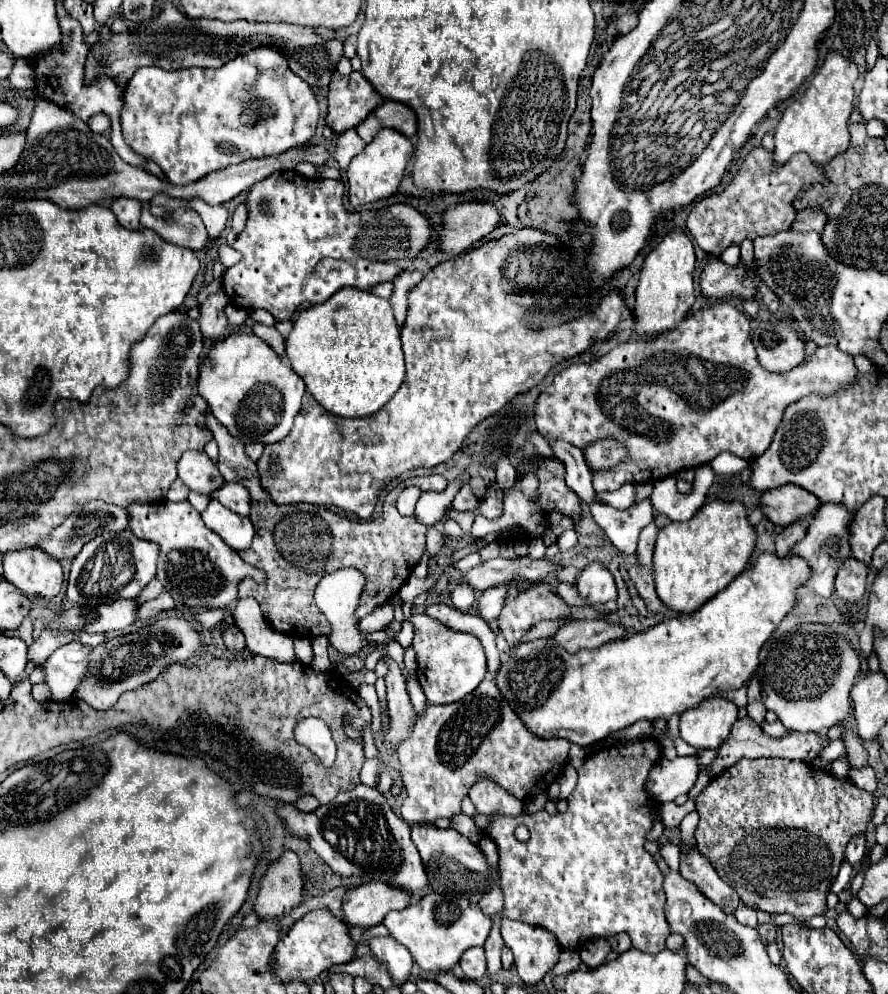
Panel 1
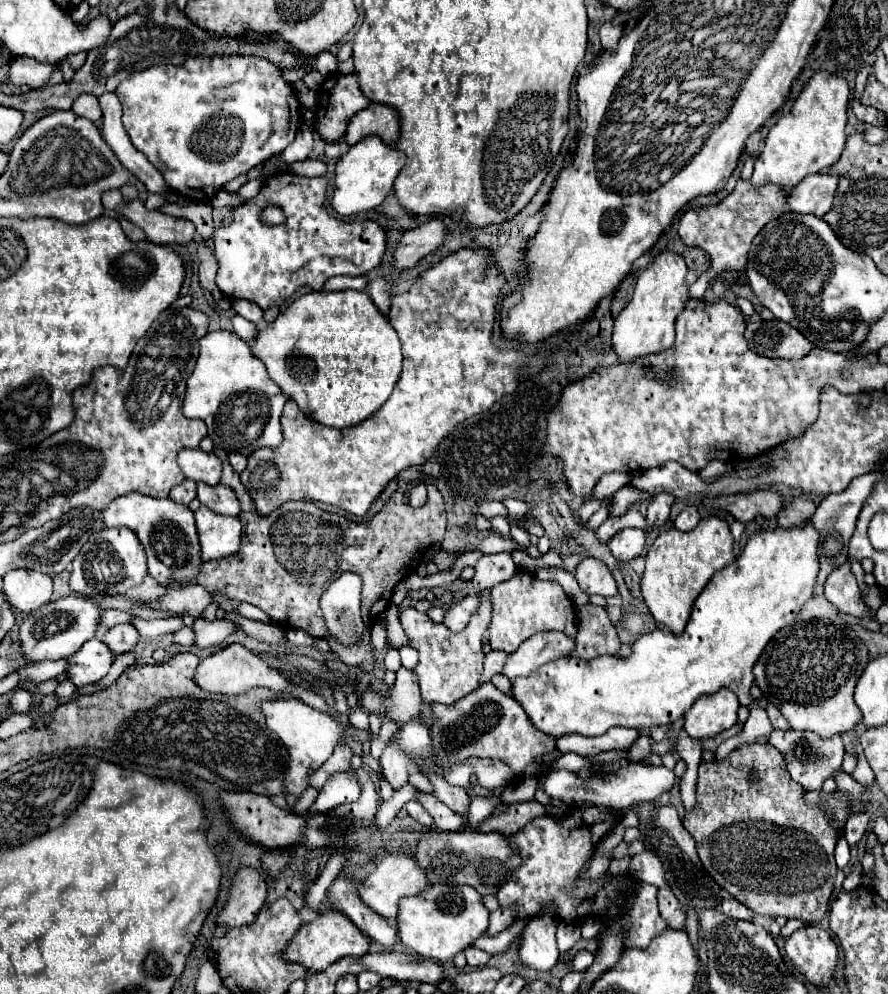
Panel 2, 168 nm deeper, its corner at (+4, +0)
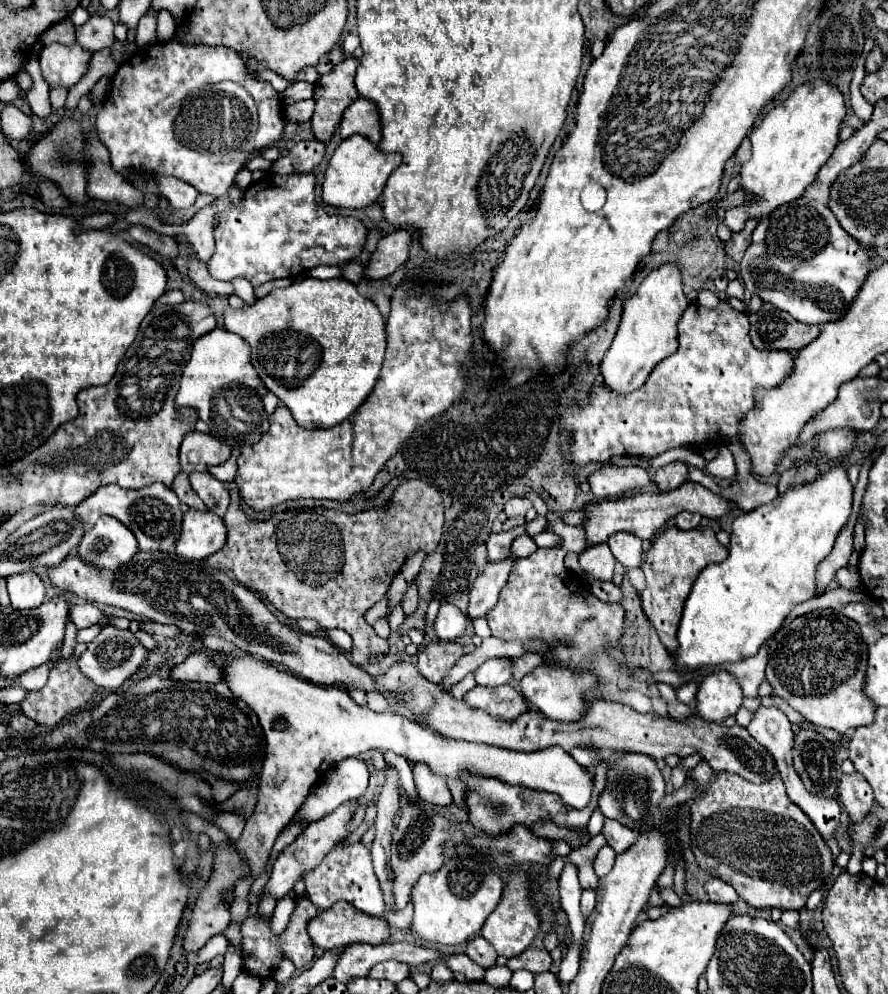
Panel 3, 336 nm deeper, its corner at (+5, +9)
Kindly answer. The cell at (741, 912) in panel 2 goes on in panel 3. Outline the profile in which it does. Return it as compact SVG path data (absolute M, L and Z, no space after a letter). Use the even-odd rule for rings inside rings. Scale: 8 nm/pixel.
M708 879L704 883L704 889L706 889L708 899L714 901L714 903L736 903L738 901L738 895L736 895L734 887L720 881L720 879Z

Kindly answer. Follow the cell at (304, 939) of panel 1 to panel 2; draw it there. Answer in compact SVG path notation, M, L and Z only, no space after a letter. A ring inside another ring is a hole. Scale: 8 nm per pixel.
M327 910L323 914L317 914L315 920L303 924L297 934L289 940L285 952L283 952L283 960L291 962L291 964L301 964L309 970L325 970L329 964L337 962L343 956L363 956L369 948L369 940L365 940L365 936L361 936L361 932L357 932L357 928L353 928L353 922L349 922L349 918L337 910Z

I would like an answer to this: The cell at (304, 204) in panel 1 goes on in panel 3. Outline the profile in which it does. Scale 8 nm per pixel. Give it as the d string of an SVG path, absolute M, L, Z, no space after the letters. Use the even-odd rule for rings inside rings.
M268 173L262 181L244 191L242 207L230 207L218 217L214 229L216 249L208 259L208 271L218 281L234 277L248 279L254 287L280 279L296 277L318 265L342 265L358 257L366 243L362 221L346 215L328 215L314 201L314 175L276 175Z

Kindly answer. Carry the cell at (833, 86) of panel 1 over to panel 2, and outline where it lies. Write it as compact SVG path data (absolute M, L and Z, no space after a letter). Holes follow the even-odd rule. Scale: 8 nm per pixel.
M815 72L801 90L793 108L779 118L765 138L765 148L755 162L751 182L755 186L779 184L787 192L807 174L829 170L845 148L849 84L843 76L831 72Z

